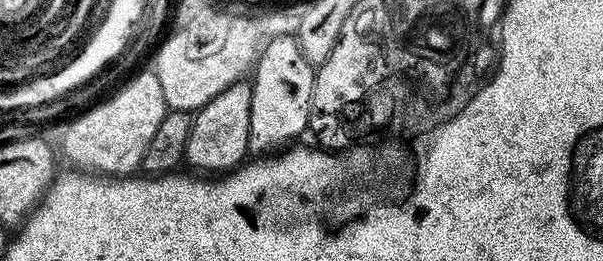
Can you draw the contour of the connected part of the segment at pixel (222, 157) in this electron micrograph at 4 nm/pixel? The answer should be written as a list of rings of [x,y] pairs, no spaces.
[[[248,81],[236,82],[193,114],[193,127],[187,140],[185,162],[197,169],[194,171],[204,172],[209,176],[221,176],[226,172],[236,171],[246,161],[249,154],[252,91],[253,87]]]

